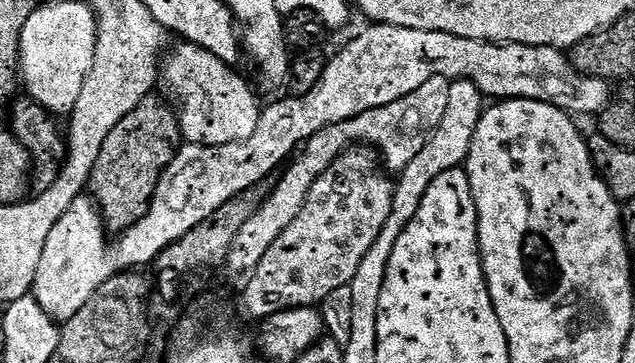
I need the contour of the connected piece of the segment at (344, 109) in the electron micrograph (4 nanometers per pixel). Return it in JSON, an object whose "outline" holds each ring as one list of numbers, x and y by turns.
{"outline":[[372,23,333,59,331,56,325,62,322,77,318,77,318,85,314,85,310,93,289,94,288,99,280,99,269,107,267,104,261,110,258,129,254,129,254,134,246,137,246,141,230,141,230,145,213,147,197,143,181,146,172,164,160,172,158,189,147,213,129,231,113,238,116,239,113,243,108,243,109,236,96,200,88,193,79,195,58,225,50,229,50,237,46,237,46,249,42,249,42,261,38,261,31,296,62,325,74,317,110,277,144,269,140,267,147,263,148,266,155,264,171,243,202,225,202,221,206,221,210,213,222,209,230,197,238,197,238,193,275,176,289,162,293,152,323,127,390,105,390,101,398,101,406,97,406,93,414,93,414,89,426,85,430,77,446,77,450,81,468,79,489,100,533,99,554,105,573,117,599,116,610,102,609,80,582,73,565,52,553,47,487,43,454,37,454,33]]}

